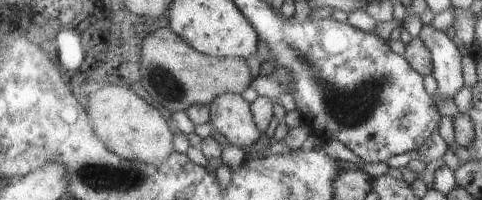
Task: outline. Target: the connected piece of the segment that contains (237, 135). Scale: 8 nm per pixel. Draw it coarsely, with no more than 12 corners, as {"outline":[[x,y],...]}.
{"outline":[[239,93],[210,103],[210,123],[238,148],[261,139],[252,103]]}

